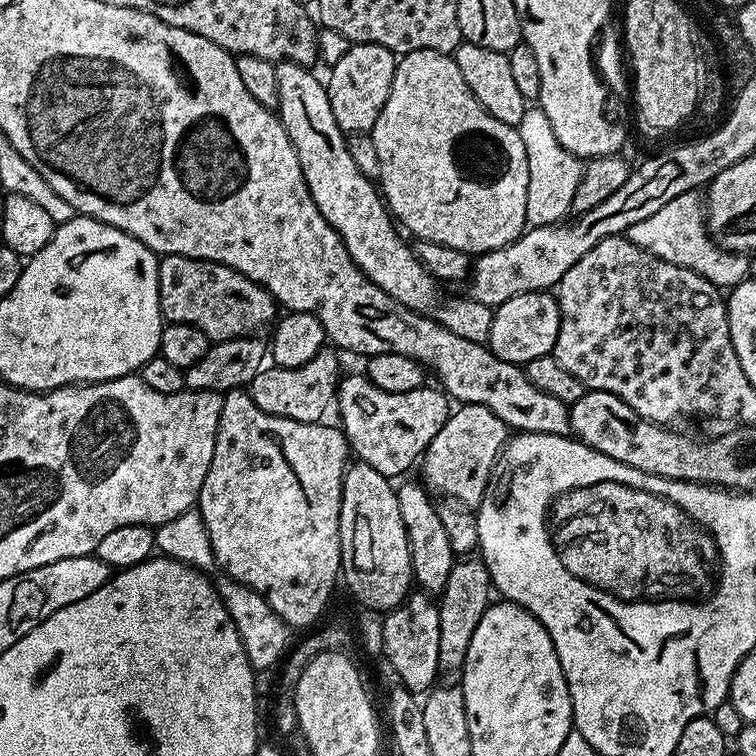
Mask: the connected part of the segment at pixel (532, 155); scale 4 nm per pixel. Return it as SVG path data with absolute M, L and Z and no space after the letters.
M528 107L526 114L522 114L519 129L522 146L526 146L526 162L530 166L530 186L526 186L528 224L533 228L559 224L567 217L564 215L572 212L574 190L578 190L582 161L580 157L570 154L570 150L566 150L558 138L554 138L550 118L546 118L540 107Z

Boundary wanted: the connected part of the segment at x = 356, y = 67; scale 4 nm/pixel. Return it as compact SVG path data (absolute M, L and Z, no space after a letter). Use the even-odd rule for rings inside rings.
M353 44L346 53L340 53L331 65L332 73L326 76L326 87L330 98L330 110L334 110L334 122L345 134L371 133L386 98L390 98L390 86L398 63L397 53L377 44Z

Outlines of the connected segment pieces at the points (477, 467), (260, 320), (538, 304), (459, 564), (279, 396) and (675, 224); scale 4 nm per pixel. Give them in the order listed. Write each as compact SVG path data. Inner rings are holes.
M460 404L457 409L449 415L442 430L434 434L419 468L424 475L422 483L429 493L451 498L465 506L475 506L484 497L484 490L492 477L492 467L510 439L510 429L498 414L494 414L494 410L486 410L486 406Z
M165 256L158 270L160 315L167 323L194 326L210 342L233 340L259 333L278 316L276 300L258 282L238 270L213 260L189 256Z
M551 291L520 293L494 308L486 347L502 358L502 362L523 366L534 358L552 355L554 342L558 342L559 325L560 307Z
M479 558L457 559L455 566L450 570L450 578L446 578L446 586L438 594L438 666L446 677L452 676L463 669L466 662L466 650L470 650L470 638L474 638L474 629L478 622L482 622L482 614L486 614L488 605L493 599L494 589L488 567Z
M325 346L314 354L305 365L293 368L265 366L260 369L250 385L252 400L266 414L274 414L282 418L290 418L303 424L319 424L333 407L336 389L342 379L340 360L331 347Z
M699 191L684 193L678 202L662 208L664 212L658 210L660 216L654 214L646 223L647 243L655 256L661 256L679 268L692 268L721 290L731 290L744 281L748 276L748 256L728 252L712 239L706 223L706 204Z

